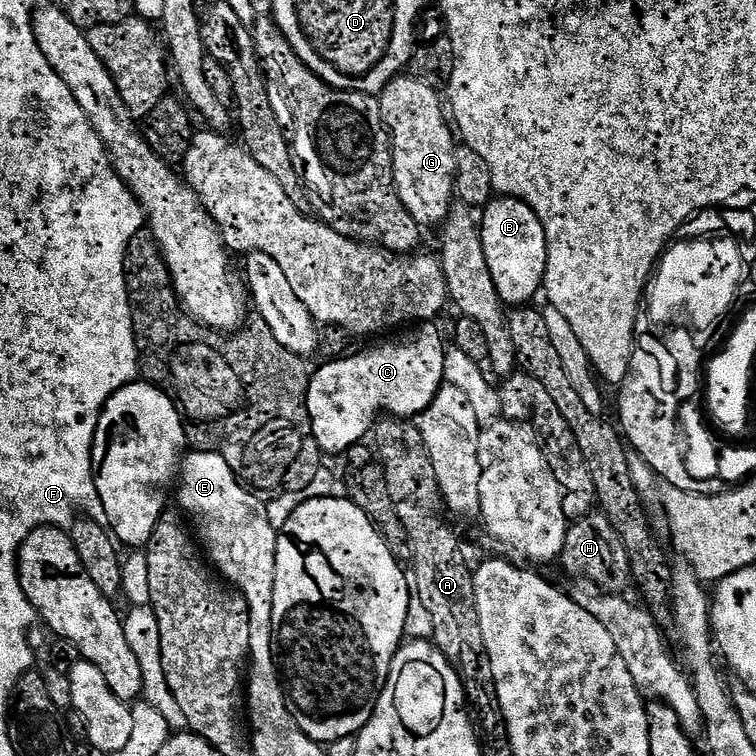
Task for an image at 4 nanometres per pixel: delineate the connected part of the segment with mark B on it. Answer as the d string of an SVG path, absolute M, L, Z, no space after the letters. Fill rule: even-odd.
M497 195L484 208L484 216L479 217L480 237L482 238L482 250L486 250L486 266L490 266L490 278L494 278L496 293L501 301L508 306L528 306L537 295L541 295L544 286L544 275L548 265L548 243L546 242L546 230L538 218L536 211L526 202L515 200L513 196Z

